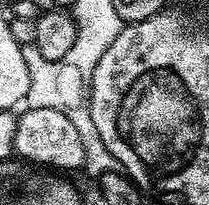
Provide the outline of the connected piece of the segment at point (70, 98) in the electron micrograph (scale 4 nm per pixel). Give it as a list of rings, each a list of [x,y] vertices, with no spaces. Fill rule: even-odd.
[[[77,32],[75,44],[71,47],[70,52],[57,62],[42,60],[34,46],[21,48],[28,69],[26,106],[28,108],[56,109],[71,121],[71,125],[78,130],[79,137],[84,143],[85,171],[93,176],[93,179],[98,178],[108,170],[112,170],[115,165],[113,155],[103,145],[99,131],[94,121],[91,120],[89,107],[90,81],[93,77],[95,65],[99,63],[99,58],[103,57],[103,53],[110,48],[110,45],[105,43],[105,39],[109,39],[109,35],[93,35],[93,39],[81,39],[81,34]],[[85,51],[89,51],[89,67],[77,67],[77,63],[69,63],[69,59],[73,59],[73,55],[85,55]],[[49,71],[57,71],[57,79],[53,79],[53,83],[49,83]]]

